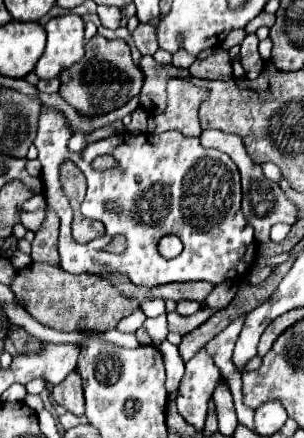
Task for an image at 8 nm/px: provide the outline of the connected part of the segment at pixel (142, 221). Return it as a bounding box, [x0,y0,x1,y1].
[34,108,256,288]

